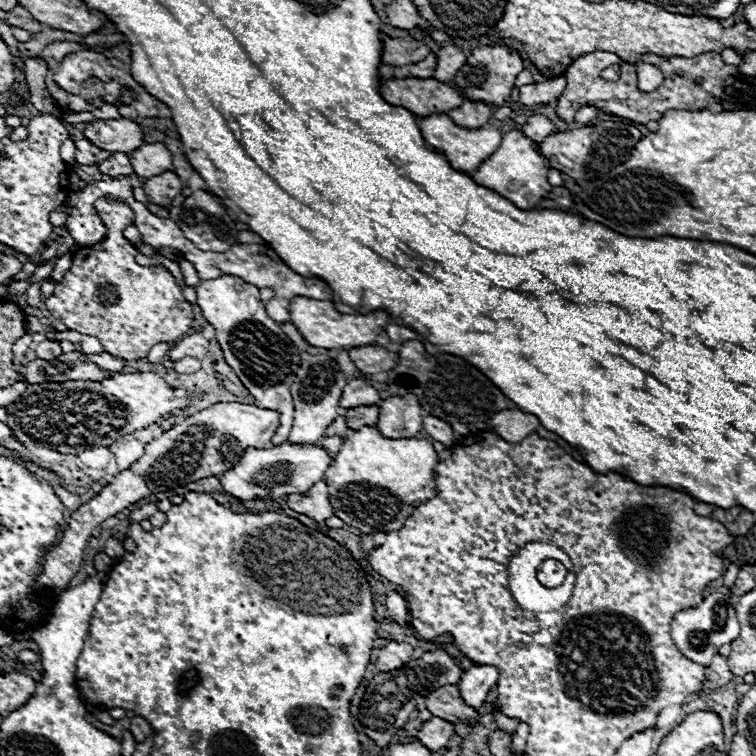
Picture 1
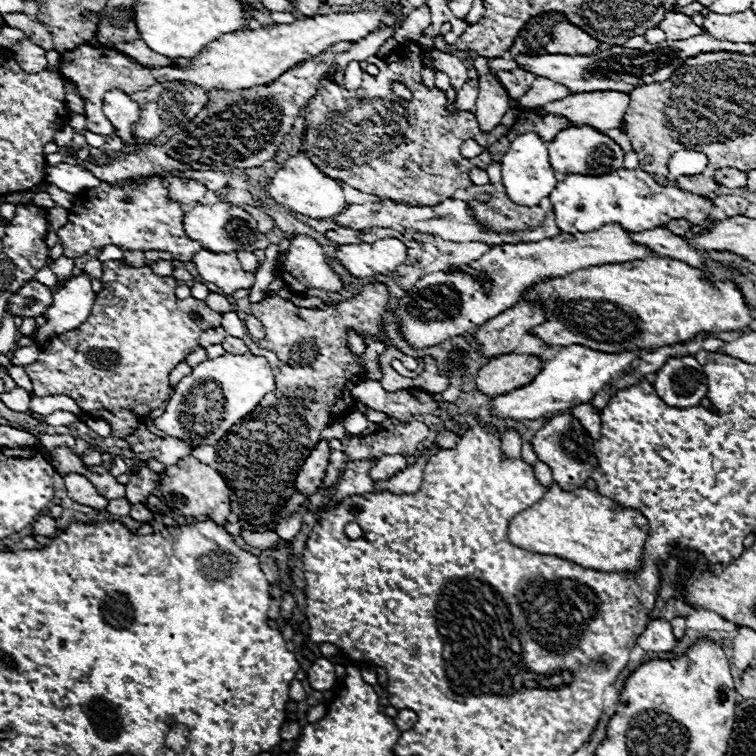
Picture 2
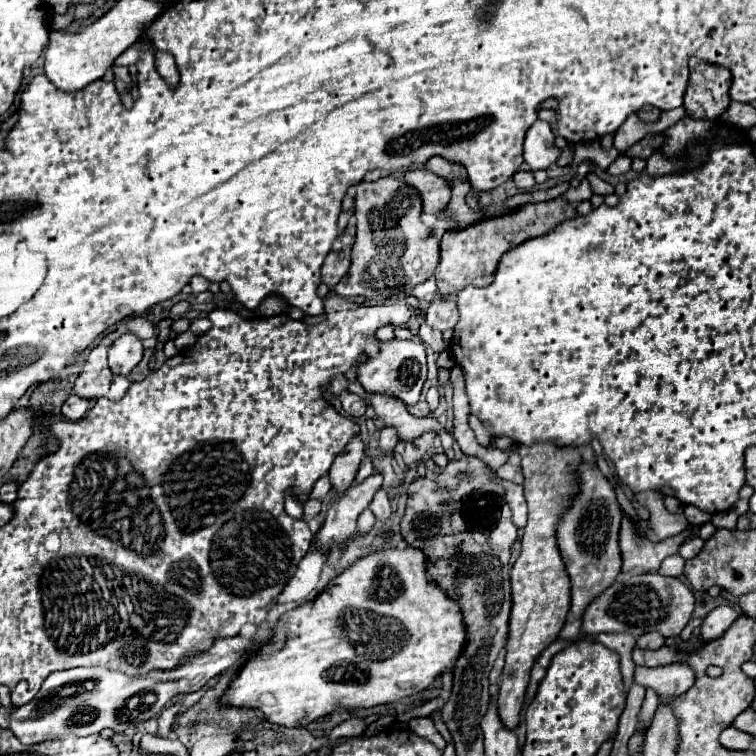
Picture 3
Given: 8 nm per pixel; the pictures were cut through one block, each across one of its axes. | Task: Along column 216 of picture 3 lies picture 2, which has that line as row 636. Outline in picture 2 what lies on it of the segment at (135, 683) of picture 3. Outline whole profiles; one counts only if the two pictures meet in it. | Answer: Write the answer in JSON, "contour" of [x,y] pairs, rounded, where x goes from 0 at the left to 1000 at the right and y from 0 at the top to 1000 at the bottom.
{"contour":[[[865,817],[857,823],[849,841],[844,841],[844,854],[857,862],[889,862],[894,852],[894,841],[889,839],[889,828],[884,820]]]}

